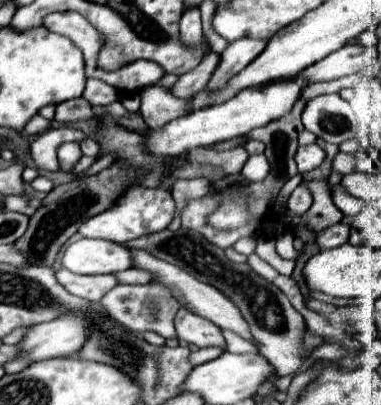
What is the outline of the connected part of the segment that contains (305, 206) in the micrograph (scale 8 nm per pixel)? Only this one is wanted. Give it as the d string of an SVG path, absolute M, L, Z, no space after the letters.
M299 185L287 200L287 209L296 215L302 215L309 209L312 202L309 190L303 185Z

